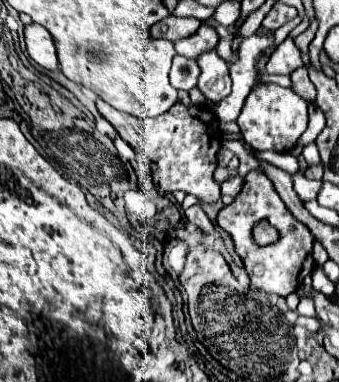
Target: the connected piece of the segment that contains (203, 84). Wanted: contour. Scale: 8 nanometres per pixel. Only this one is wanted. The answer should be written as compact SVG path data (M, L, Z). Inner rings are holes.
M216 50L204 52L198 58L198 64L202 68L202 74L198 78L198 88L208 100L220 102L224 96L230 94L232 82L228 74L228 64L216 54Z

